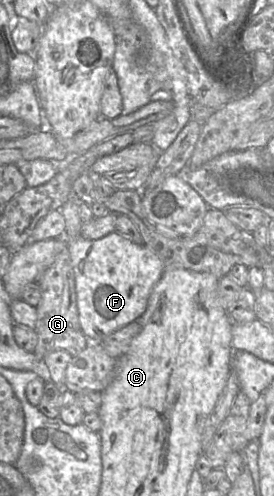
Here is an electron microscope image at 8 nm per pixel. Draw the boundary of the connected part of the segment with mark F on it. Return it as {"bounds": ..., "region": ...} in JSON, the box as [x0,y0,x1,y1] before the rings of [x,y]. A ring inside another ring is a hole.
{"bounds":[61,196,165,342],"region":[[[72,196],[61,207],[61,212],[66,223],[64,236],[66,236],[67,247],[70,252],[71,264],[75,275],[80,326],[90,341],[100,342],[101,339],[135,321],[145,312],[151,290],[162,276],[165,265],[150,248],[144,244],[139,245],[132,242],[118,231],[111,232],[96,240],[83,238],[80,234],[83,224],[80,217],[80,205],[80,201]]]}

